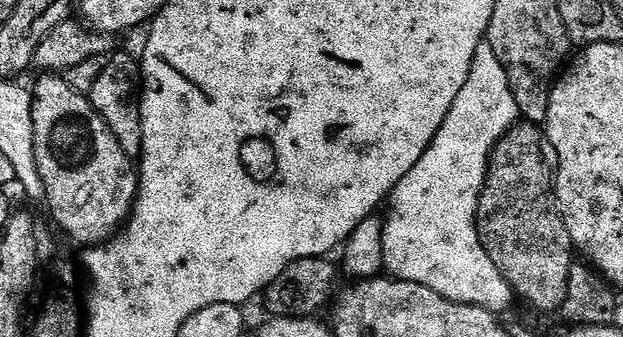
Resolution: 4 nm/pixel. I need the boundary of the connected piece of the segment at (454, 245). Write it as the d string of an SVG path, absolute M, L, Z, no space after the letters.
M487 42L477 45L469 77L465 77L465 85L461 85L461 93L457 93L457 101L453 101L449 117L441 121L441 129L437 129L429 149L421 153L421 161L401 177L389 196L387 215L383 219L383 266L390 278L413 281L417 285L425 285L425 289L433 289L433 293L441 293L441 297L449 301L477 305L496 313L504 313L510 309L511 302L516 302L515 292L481 245L475 214L483 182L487 179L491 152L499 138L520 119L517 101L513 101L513 89L509 89L509 77L505 77L505 65L497 61L497 53L493 53Z

